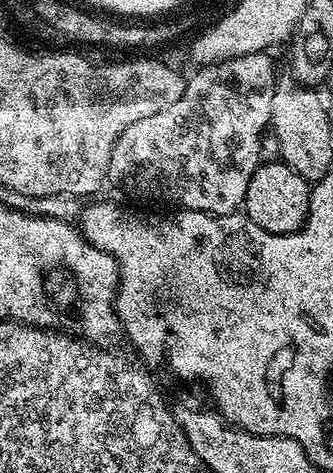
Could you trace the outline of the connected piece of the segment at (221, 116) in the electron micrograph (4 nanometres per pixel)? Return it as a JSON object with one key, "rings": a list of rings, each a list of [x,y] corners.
{"rings":[[[240,51],[236,55],[237,57],[228,57],[225,61],[216,61],[213,65],[202,66],[193,77],[189,76],[185,80],[182,99],[178,99],[178,103],[170,103],[170,107],[158,111],[158,115],[150,115],[146,119],[138,119],[138,123],[130,123],[130,127],[126,127],[126,131],[122,131],[122,135],[110,155],[107,180],[109,182],[113,181],[122,192],[129,193],[132,197],[153,197],[156,201],[173,201],[176,207],[184,211],[210,213],[213,215],[235,214],[244,204],[246,191],[250,187],[250,181],[256,166],[261,164],[260,139],[269,128],[272,119],[271,104],[278,78],[276,65],[268,58],[269,54],[267,52],[244,53]]]}

